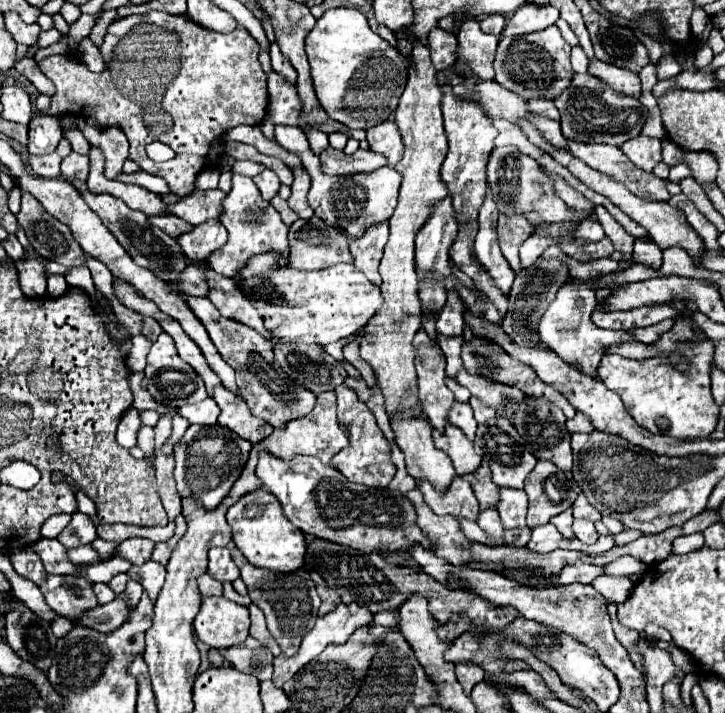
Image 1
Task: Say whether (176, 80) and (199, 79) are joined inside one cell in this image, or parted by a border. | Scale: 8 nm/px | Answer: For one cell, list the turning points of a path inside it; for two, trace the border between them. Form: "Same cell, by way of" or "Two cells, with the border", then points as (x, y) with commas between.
Same cell, by way of (189, 88)

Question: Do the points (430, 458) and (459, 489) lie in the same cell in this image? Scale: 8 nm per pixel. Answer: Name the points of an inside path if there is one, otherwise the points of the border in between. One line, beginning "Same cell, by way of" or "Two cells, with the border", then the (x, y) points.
Two cells, with the border (415, 479), (428, 480), (439, 490), (446, 490), (457, 474)

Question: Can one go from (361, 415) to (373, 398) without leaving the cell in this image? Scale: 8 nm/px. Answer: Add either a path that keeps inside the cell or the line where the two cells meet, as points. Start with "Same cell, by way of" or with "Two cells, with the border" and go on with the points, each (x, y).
Two cells, with the border (345, 384), (351, 387), (351, 390), (355, 391), (358, 399), (370, 408), (370, 411), (372, 411), (377, 419), (382, 433), (394, 443)

